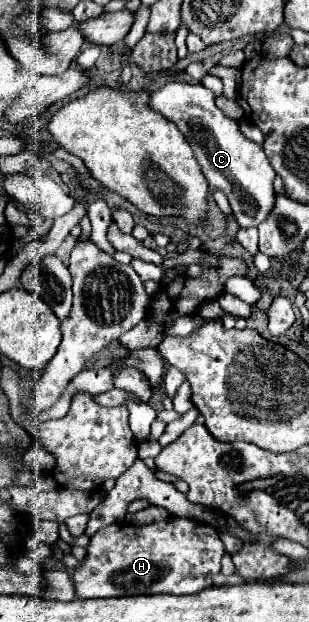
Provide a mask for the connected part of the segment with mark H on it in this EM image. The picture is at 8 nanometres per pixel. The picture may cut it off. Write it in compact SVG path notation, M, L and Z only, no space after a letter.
M169 517L165 521L137 526L136 529L131 525L115 523L111 527L103 527L103 531L97 531L91 537L91 543L87 547L87 557L73 573L75 593L83 599L157 595L157 593L169 593L169 595L199 593L213 585L213 577L221 571L223 553L225 553L225 547L219 535L215 533L215 527L207 523L199 523L195 519Z

